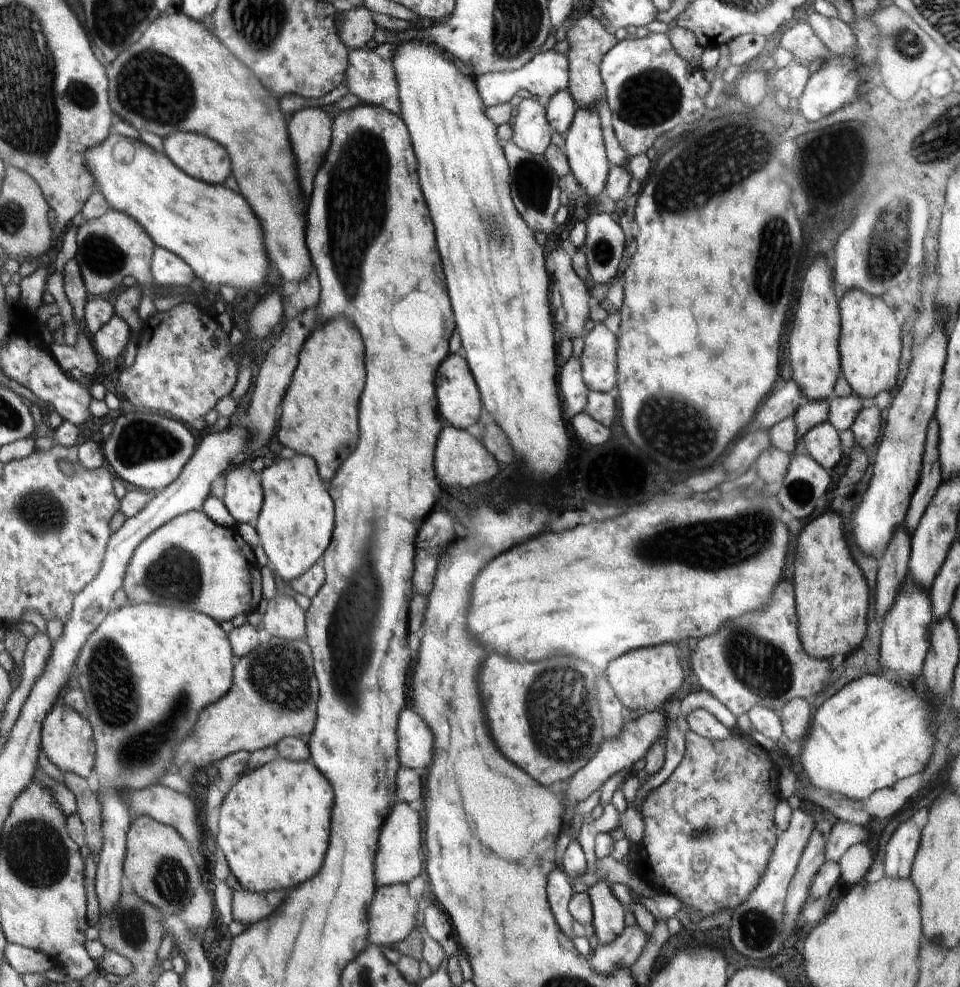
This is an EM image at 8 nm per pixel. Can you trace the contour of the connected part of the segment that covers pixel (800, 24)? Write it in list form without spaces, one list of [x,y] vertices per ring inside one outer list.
[[[802,17],[788,26],[778,46],[782,46],[784,50],[794,55],[795,59],[792,62],[806,65],[812,72],[818,68],[818,66],[812,66],[814,62],[818,62],[818,58],[820,62],[825,60],[824,64],[831,56],[829,50],[813,33],[812,27]]]

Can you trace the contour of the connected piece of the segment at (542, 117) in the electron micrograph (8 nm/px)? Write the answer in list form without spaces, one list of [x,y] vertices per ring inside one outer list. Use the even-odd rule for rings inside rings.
[[[535,98],[522,99],[514,118],[513,141],[521,149],[544,155],[550,146],[552,129],[548,126],[547,108]]]

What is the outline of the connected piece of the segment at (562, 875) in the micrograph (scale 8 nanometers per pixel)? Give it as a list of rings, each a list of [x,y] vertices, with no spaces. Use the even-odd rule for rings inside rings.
[[[555,870],[549,875],[552,882],[548,882],[548,894],[552,894],[552,914],[556,914],[556,922],[560,922],[560,930],[574,940],[573,918],[568,910],[568,903],[574,894],[567,874],[562,870]]]

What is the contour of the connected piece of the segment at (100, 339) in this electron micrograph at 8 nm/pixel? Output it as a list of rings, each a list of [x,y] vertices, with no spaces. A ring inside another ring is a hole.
[[[115,314],[93,336],[93,347],[97,356],[108,360],[108,362],[113,362],[112,360],[116,360],[118,356],[125,352],[131,334],[132,331],[127,322]]]

